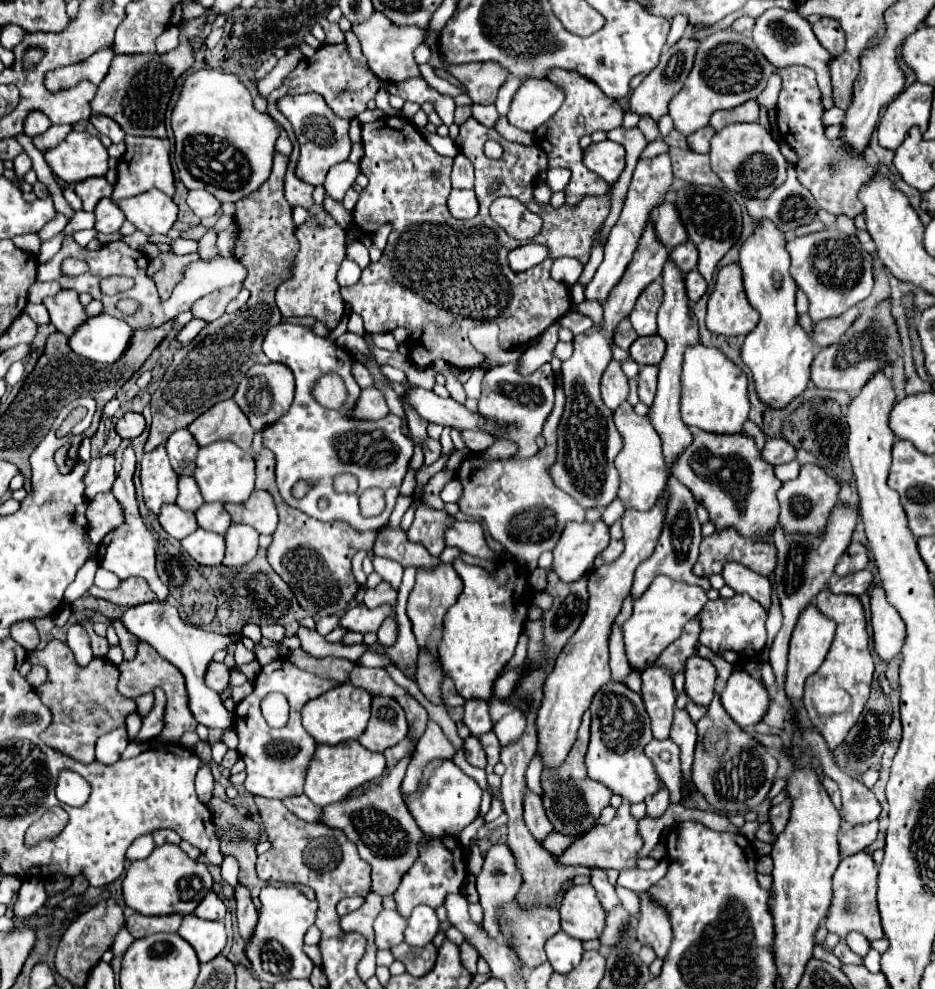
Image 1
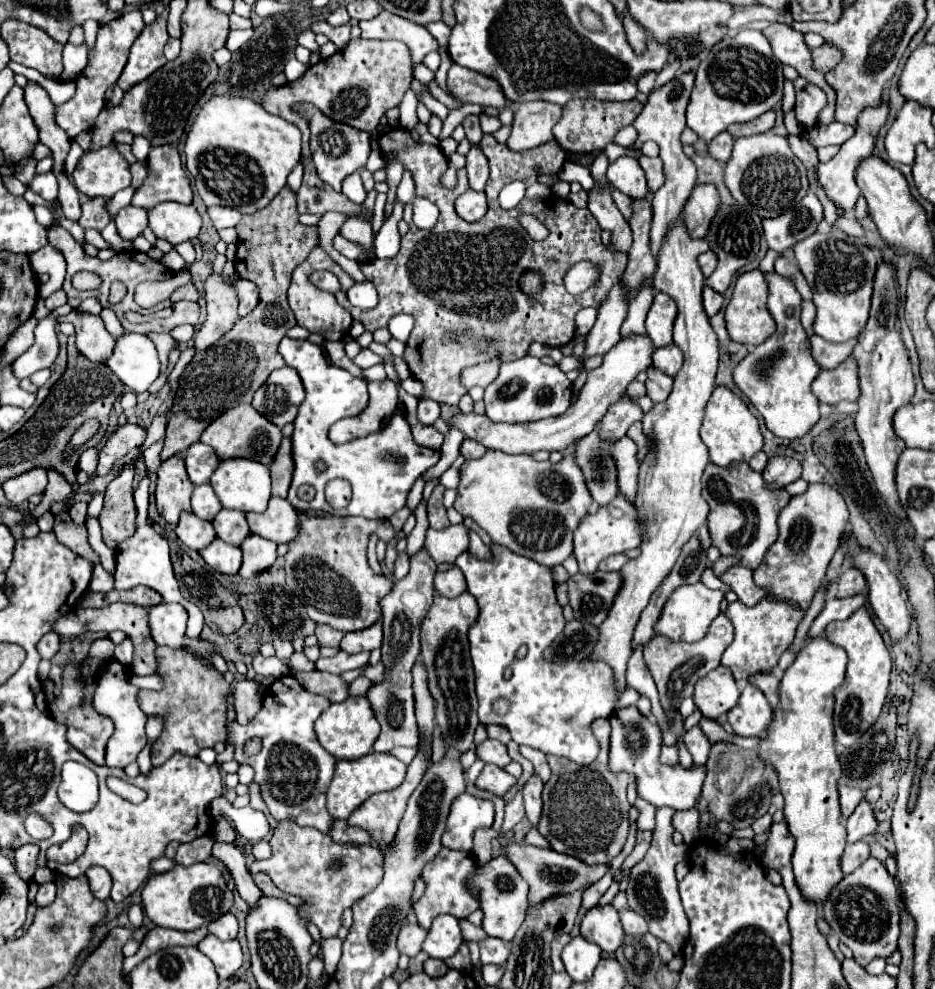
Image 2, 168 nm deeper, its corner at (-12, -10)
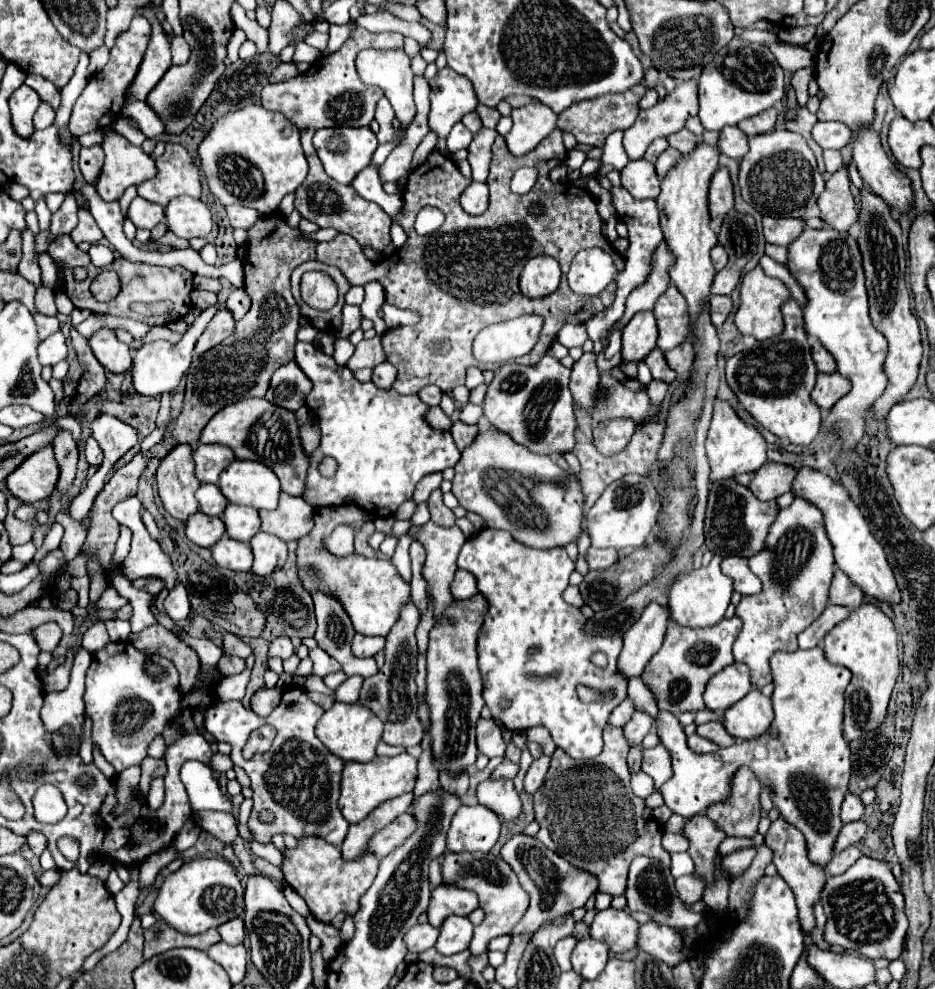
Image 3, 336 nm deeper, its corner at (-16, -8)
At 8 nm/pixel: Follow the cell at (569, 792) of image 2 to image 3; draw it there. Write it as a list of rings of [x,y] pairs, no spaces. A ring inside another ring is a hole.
[[[610,724],[604,728],[604,750],[594,760],[576,762],[576,760],[568,758],[568,754],[564,754],[564,750],[556,748],[552,754],[550,768],[546,772],[544,786],[534,794],[536,822],[540,824],[540,832],[536,834],[536,838],[544,846],[552,848],[556,854],[564,856],[576,868],[582,868],[582,870],[594,874],[600,882],[598,890],[610,892],[612,896],[624,894],[628,866],[634,860],[634,856],[646,854],[652,858],[660,858],[660,862],[664,862],[664,866],[670,866],[670,854],[660,844],[662,830],[660,830],[658,822],[642,820],[644,800],[638,798],[630,788],[630,770],[626,764],[628,750],[630,750],[630,744],[626,742],[622,728],[616,728]]]

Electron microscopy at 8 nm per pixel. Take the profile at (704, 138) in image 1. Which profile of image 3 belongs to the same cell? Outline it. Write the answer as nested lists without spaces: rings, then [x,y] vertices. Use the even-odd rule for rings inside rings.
[[[724,126],[724,130],[720,132],[718,148],[722,154],[740,160],[748,152],[748,136],[736,126]]]

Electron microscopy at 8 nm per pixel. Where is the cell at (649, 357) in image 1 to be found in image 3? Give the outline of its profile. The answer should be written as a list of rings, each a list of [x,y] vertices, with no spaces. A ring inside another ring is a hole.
[[[682,342],[680,346],[664,352],[668,366],[678,374],[678,376],[686,376],[694,364],[694,348],[690,342]]]

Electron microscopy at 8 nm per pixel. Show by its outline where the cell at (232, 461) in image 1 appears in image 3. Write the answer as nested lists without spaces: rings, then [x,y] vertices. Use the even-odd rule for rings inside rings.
[[[234,460],[218,480],[218,486],[230,504],[252,506],[256,510],[274,510],[278,506],[280,482],[276,474],[254,460]]]

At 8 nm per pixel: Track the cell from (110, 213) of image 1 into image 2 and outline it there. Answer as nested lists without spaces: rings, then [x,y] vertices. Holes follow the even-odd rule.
[[[126,206],[118,212],[116,216],[116,226],[118,226],[118,234],[126,240],[134,240],[136,236],[140,236],[144,232],[144,228],[148,226],[148,212],[144,208],[136,208],[136,206]]]

